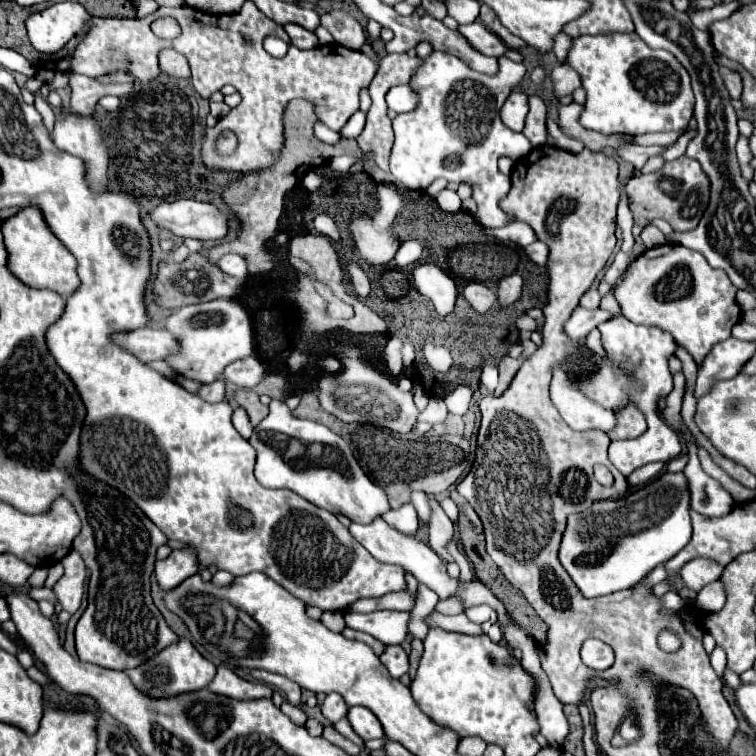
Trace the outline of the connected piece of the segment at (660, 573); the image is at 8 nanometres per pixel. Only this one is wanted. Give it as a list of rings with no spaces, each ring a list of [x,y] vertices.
[[[658,566],[658,568],[654,568],[640,584],[646,584],[646,586],[654,586],[654,584],[658,584],[658,582],[662,582],[664,578],[666,578],[668,574],[666,574],[666,570],[664,570],[664,566]]]

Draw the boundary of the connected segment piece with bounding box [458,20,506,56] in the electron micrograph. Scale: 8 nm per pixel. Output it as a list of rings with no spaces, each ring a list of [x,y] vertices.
[[[480,20],[466,24],[466,26],[458,26],[458,32],[480,52],[486,56],[502,56],[506,52],[506,44],[492,34]]]

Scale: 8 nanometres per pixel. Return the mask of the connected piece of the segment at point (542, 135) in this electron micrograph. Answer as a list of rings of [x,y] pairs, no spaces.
[[[530,96],[530,112],[526,118],[524,136],[530,140],[534,148],[546,144],[546,106],[540,96]]]

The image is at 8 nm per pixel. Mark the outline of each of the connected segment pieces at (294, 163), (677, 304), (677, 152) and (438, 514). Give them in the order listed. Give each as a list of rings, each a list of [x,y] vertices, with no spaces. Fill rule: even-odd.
[[[290,100],[286,110],[284,110],[282,120],[284,120],[286,144],[282,146],[276,164],[268,166],[266,170],[258,170],[254,174],[240,174],[238,180],[234,180],[234,182],[230,182],[230,186],[222,188],[224,200],[228,202],[228,206],[236,206],[236,216],[242,218],[242,232],[234,242],[222,244],[220,250],[222,252],[236,252],[236,254],[244,256],[248,262],[248,270],[252,274],[268,272],[276,260],[272,254],[266,252],[264,242],[276,234],[278,218],[282,214],[284,194],[298,182],[302,166],[306,166],[306,164],[322,166],[332,156],[340,156],[340,154],[354,156],[356,158],[356,170],[360,170],[358,166],[362,162],[362,150],[356,144],[356,140],[344,140],[342,144],[324,144],[314,136],[312,124],[316,122],[316,116],[314,116],[314,106],[308,100]]]
[[[664,244],[646,250],[632,262],[626,278],[616,286],[614,298],[630,322],[666,330],[700,364],[714,344],[730,338],[732,326],[740,322],[742,310],[736,304],[736,292],[738,288],[726,272],[710,268],[696,250],[682,244]]]
[[[694,132],[682,134],[674,144],[666,146],[666,150],[664,150],[660,156],[662,156],[664,160],[678,160],[680,156],[684,156],[684,150],[686,150],[686,146],[688,146],[688,142],[690,142],[692,136],[694,136]]]
[[[430,494],[428,496],[428,504],[430,504],[430,520],[428,520],[428,530],[430,530],[430,548],[444,560],[444,562],[452,562],[450,554],[444,550],[446,542],[452,538],[454,528],[452,522],[446,518],[444,510],[440,508],[440,504],[436,502],[436,498]]]

